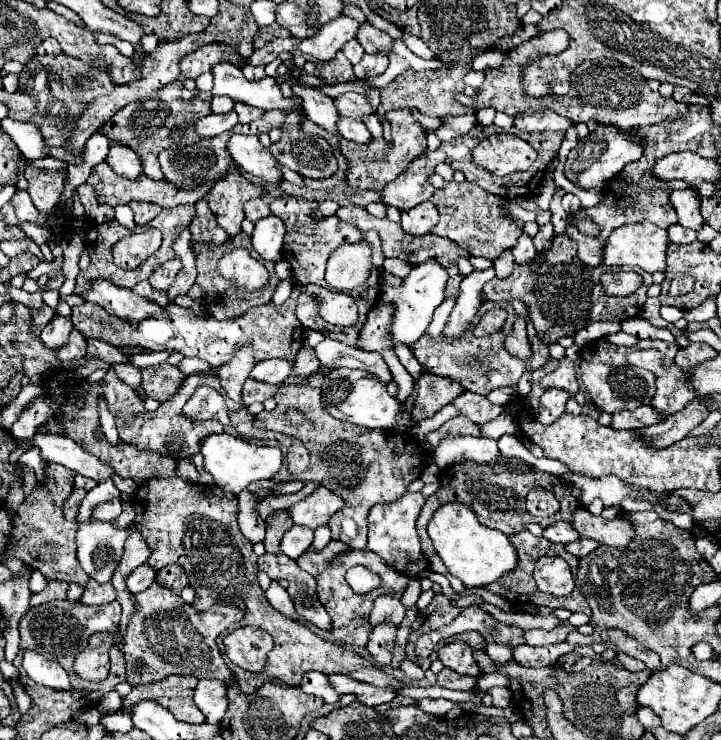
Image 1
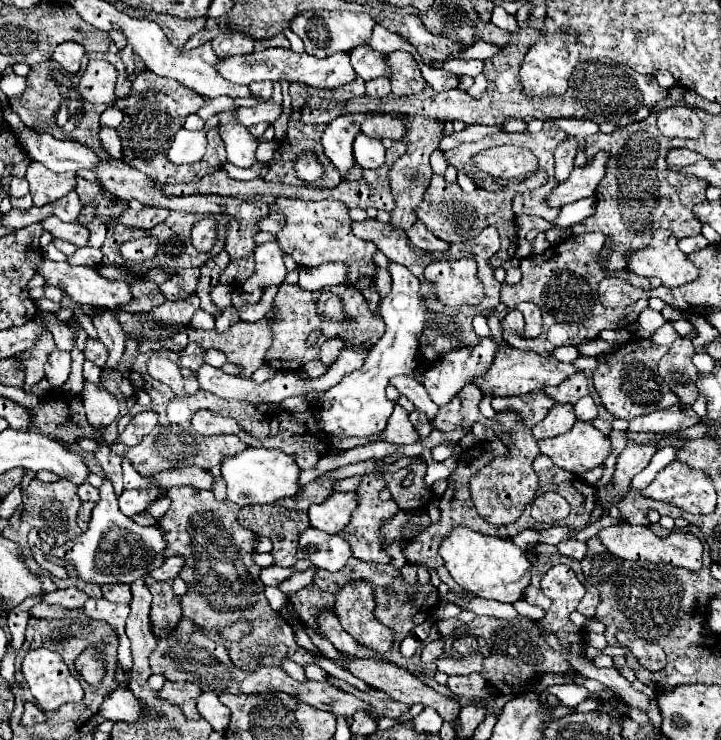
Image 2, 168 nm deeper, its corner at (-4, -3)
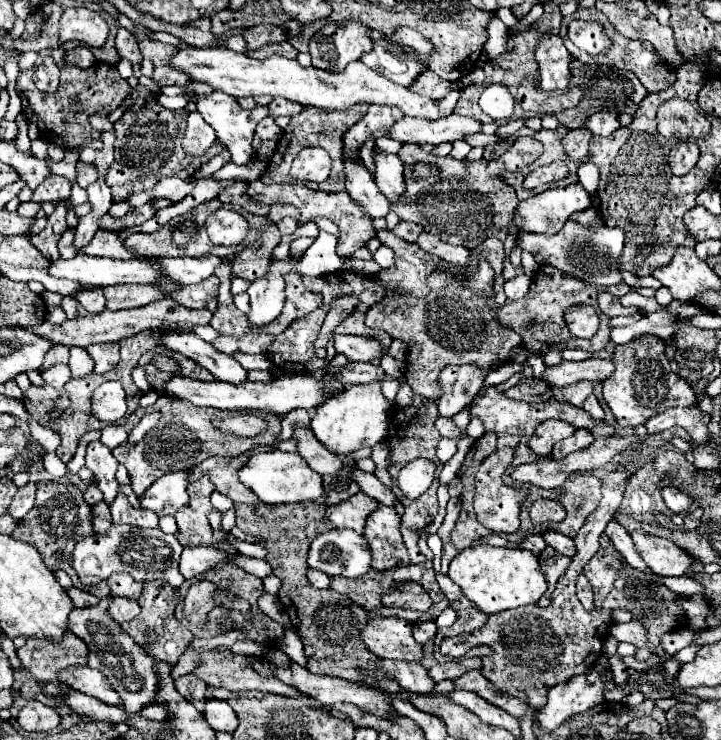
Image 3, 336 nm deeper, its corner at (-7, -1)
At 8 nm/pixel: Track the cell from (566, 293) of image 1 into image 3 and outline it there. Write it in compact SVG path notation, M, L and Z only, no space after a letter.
M540 265L536 275L532 277L532 285L530 285L530 291L524 299L516 299L516 301L506 301L504 305L500 305L496 309L498 313L498 319L502 321L504 327L508 329L514 329L522 335L522 345L530 351L530 353L536 353L536 351L542 351L542 345L550 345L550 347L556 347L558 349L586 349L590 353L598 353L602 347L606 347L608 343L608 329L610 329L610 319L608 315L600 313L600 331L598 335L594 335L592 339L578 339L578 337L572 337L572 333L568 331L568 325L566 325L566 319L564 319L564 313L572 307L572 305L584 305L590 301L590 295L588 295L588 289L594 289L594 307L596 305L596 295L598 295L598 287L592 287L588 283L584 283L582 279L574 277L574 275L568 275L552 265Z

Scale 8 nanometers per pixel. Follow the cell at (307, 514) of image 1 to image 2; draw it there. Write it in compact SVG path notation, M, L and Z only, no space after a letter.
M333 493L323 505L309 507L311 527L325 533L339 533L351 521L351 513L357 507L355 493Z

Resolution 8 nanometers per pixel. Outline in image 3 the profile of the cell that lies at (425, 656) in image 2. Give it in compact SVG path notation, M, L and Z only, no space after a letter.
M614 469L602 477L602 501L598 503L594 513L586 517L584 527L578 531L576 539L578 541L584 539L584 541L578 543L578 553L572 557L572 563L566 569L566 573L558 579L558 585L552 593L552 603L546 609L538 609L538 605L526 605L518 609L506 609L498 615L490 615L486 625L474 633L444 639L439 652L442 655L450 654L453 658L461 658L474 645L480 643L490 645L494 649L494 655L486 659L486 667L482 667L482 675L490 683L494 683L494 687L498 687L500 691L522 699L534 709L546 703L546 695L550 687L570 681L574 675L582 675L582 671L588 671L602 655L602 643L612 619L610 619L610 611L606 609L586 611L582 607L580 599L576 597L576 577L582 573L582 567L598 551L600 547L598 539L604 533L606 523L614 517L614 511L622 503L630 475L632 471L628 469Z

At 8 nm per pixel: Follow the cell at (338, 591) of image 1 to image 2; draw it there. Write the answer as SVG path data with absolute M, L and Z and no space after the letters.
M351 581L335 597L335 615L355 641L379 653L391 651L395 633L375 619L371 585L367 585L365 581Z

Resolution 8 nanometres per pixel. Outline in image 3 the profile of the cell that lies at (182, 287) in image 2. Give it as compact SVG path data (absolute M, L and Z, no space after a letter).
M218 277L204 279L202 283L196 285L184 285L180 287L172 299L188 309L216 309L216 295L218 295Z

